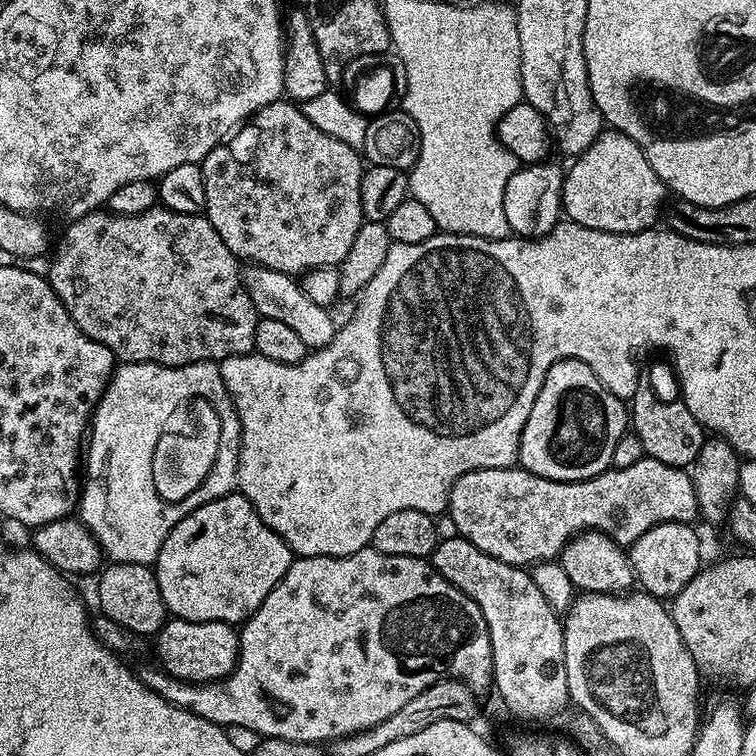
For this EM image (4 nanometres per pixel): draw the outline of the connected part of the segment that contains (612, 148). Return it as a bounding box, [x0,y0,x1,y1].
[562,130,666,234]

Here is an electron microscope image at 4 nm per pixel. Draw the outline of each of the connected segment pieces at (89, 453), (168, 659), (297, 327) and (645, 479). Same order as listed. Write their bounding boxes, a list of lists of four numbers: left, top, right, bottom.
[[78,360,240,565],[154,619,240,684],[242,266,337,350],[446,458,699,569]]

